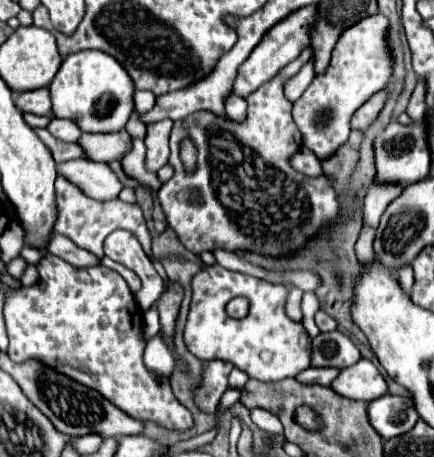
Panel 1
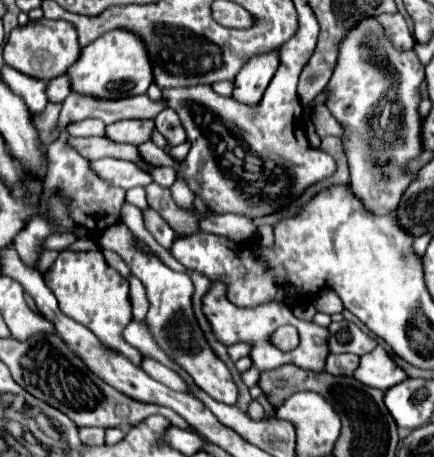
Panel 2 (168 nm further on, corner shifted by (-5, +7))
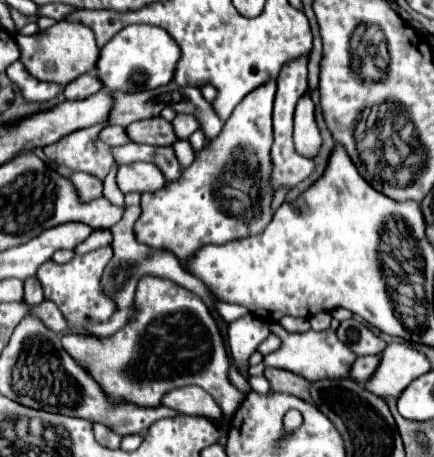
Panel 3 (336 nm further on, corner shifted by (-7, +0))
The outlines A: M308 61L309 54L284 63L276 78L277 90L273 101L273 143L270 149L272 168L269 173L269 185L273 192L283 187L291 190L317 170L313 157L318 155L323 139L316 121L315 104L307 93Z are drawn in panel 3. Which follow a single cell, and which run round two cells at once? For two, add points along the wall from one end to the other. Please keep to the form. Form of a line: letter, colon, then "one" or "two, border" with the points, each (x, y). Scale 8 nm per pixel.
A: two, border (306, 92), (297, 100), (293, 112), (292, 142), (297, 152), (312, 159)

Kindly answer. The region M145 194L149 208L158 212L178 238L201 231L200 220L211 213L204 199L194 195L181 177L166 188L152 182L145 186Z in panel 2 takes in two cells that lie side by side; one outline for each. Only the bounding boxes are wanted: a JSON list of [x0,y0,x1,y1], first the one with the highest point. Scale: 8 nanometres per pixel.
[[170,177,194,209],[145,182,211,238]]

